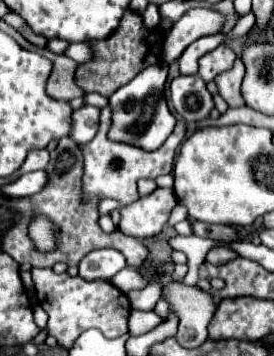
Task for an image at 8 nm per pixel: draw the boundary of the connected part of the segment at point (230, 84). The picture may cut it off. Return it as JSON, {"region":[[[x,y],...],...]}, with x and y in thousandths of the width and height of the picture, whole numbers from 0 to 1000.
{"region":[[[861,166],[854,188],[803,205],[803,216],[788,216],[788,239],[796,239],[796,261],[810,267],[810,278],[839,295],[839,301],[876,301],[891,295],[883,284],[883,267],[876,267],[876,239],[883,239],[883,222],[891,222],[891,188],[883,188],[883,171]]]}

